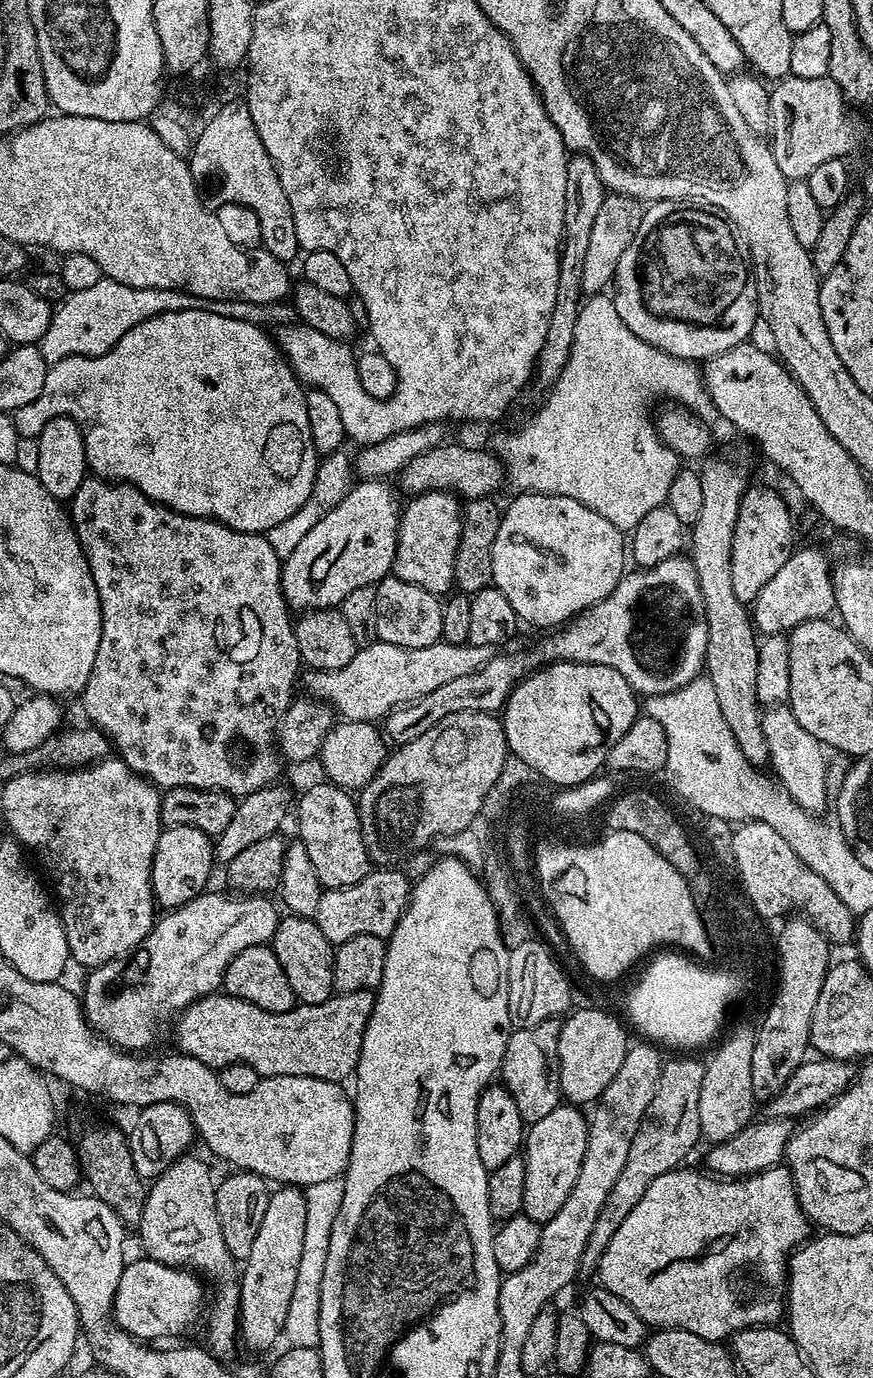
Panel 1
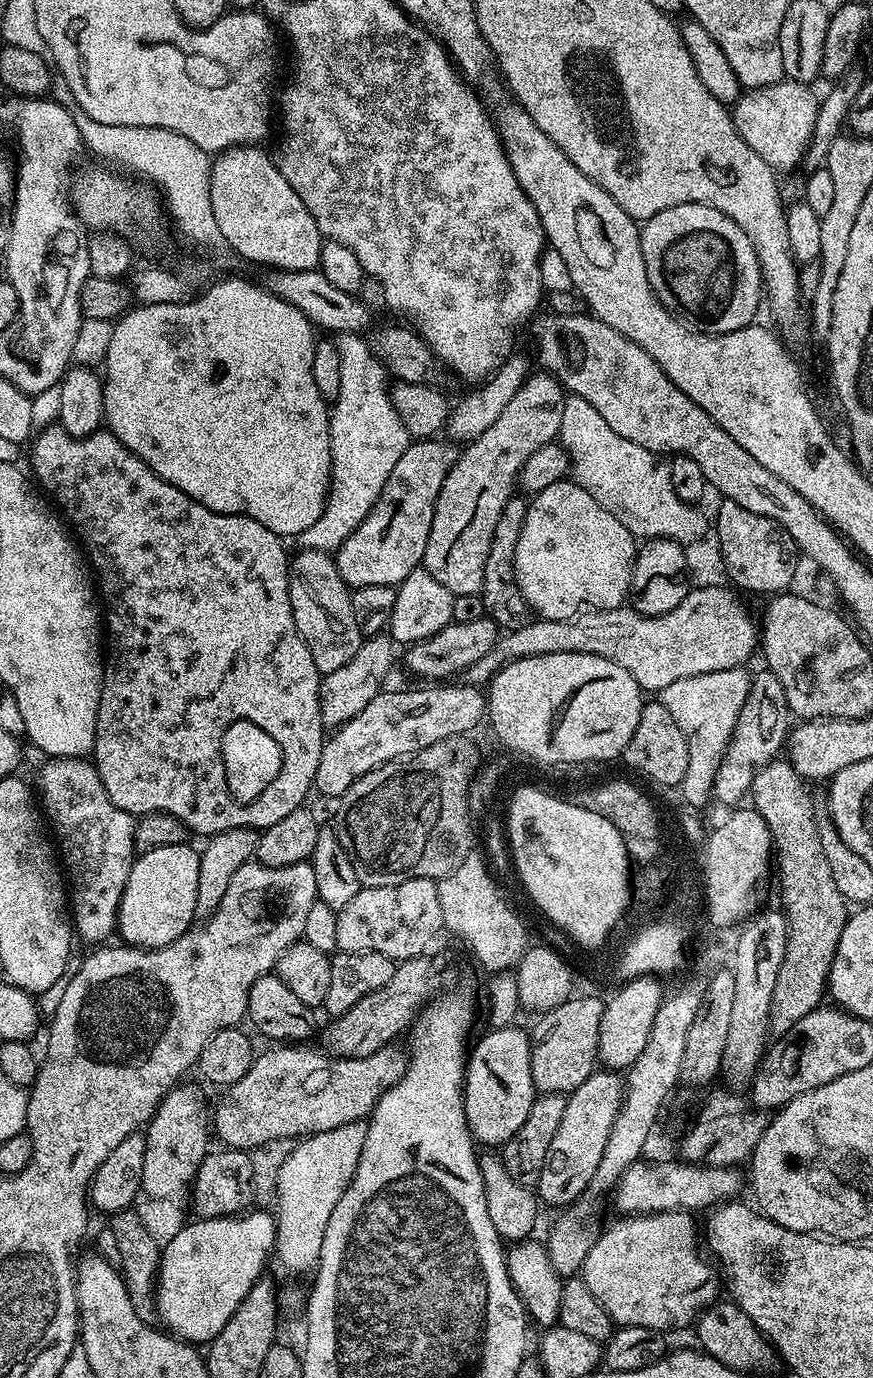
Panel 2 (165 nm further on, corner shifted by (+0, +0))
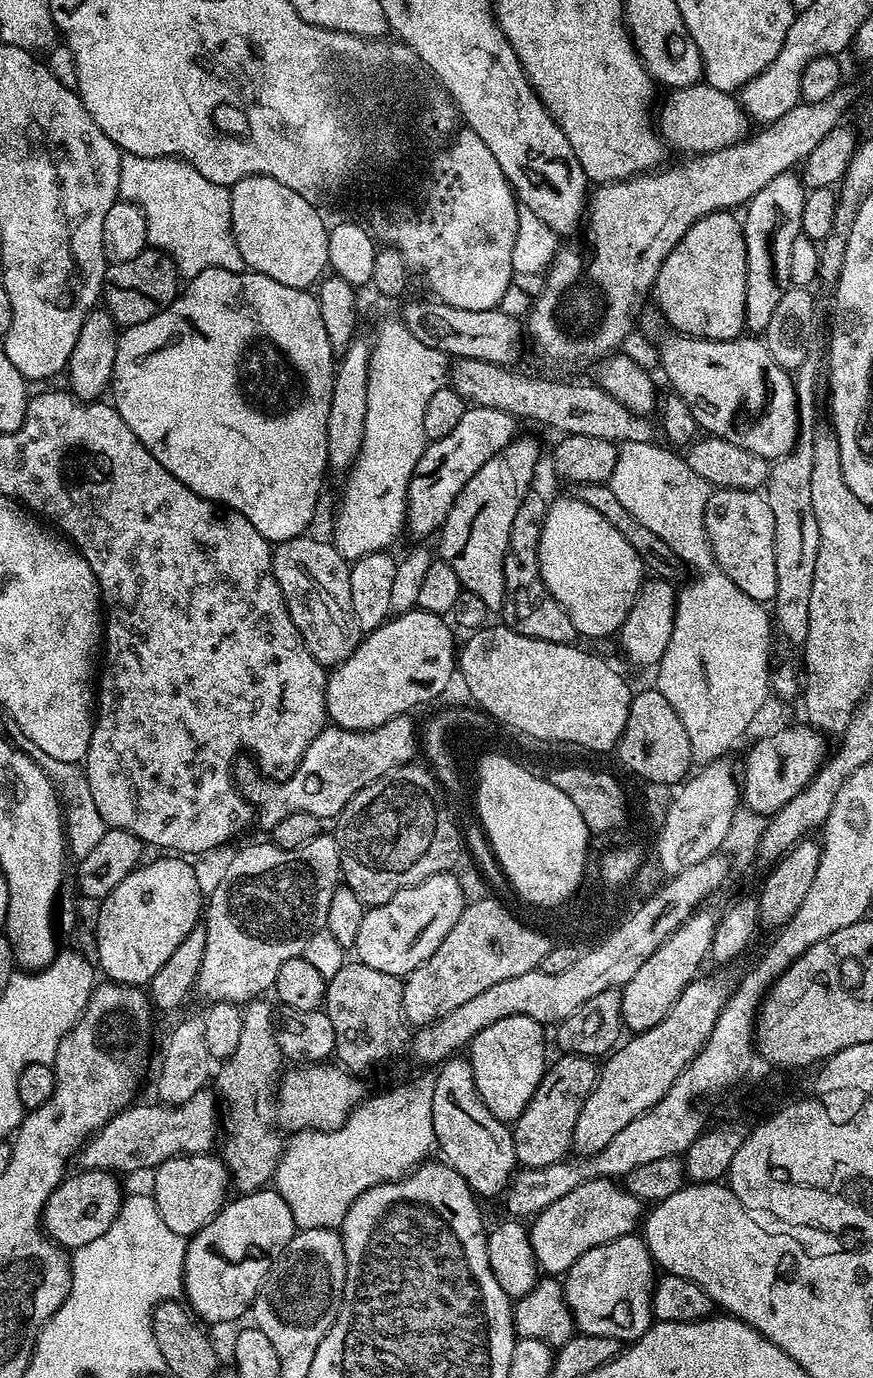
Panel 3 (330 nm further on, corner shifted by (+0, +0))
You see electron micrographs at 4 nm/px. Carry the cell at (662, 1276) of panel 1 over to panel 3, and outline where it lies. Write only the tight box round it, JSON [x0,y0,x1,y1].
[562,1234,654,1342]

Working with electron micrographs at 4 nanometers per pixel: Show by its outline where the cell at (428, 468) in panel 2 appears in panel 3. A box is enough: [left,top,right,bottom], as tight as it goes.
[407,407,518,536]

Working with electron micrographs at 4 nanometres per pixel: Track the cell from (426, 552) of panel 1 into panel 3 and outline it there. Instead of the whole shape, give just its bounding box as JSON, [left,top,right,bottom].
[439,435,540,614]

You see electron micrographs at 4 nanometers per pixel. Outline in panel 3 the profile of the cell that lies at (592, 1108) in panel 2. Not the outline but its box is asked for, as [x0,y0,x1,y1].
[572,975,730,1156]

